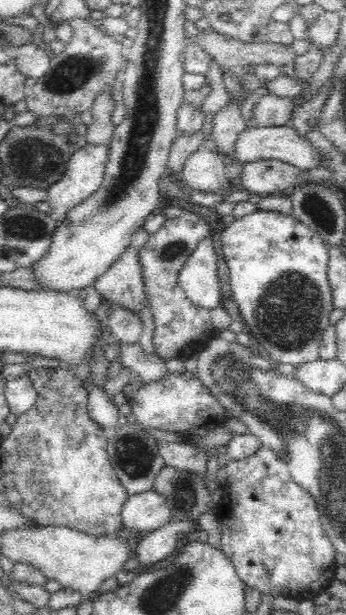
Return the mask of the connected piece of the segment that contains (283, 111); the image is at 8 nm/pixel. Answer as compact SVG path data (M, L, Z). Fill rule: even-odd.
M267 95L257 101L253 118L249 122L252 127L281 127L291 124L291 118L299 101Z

